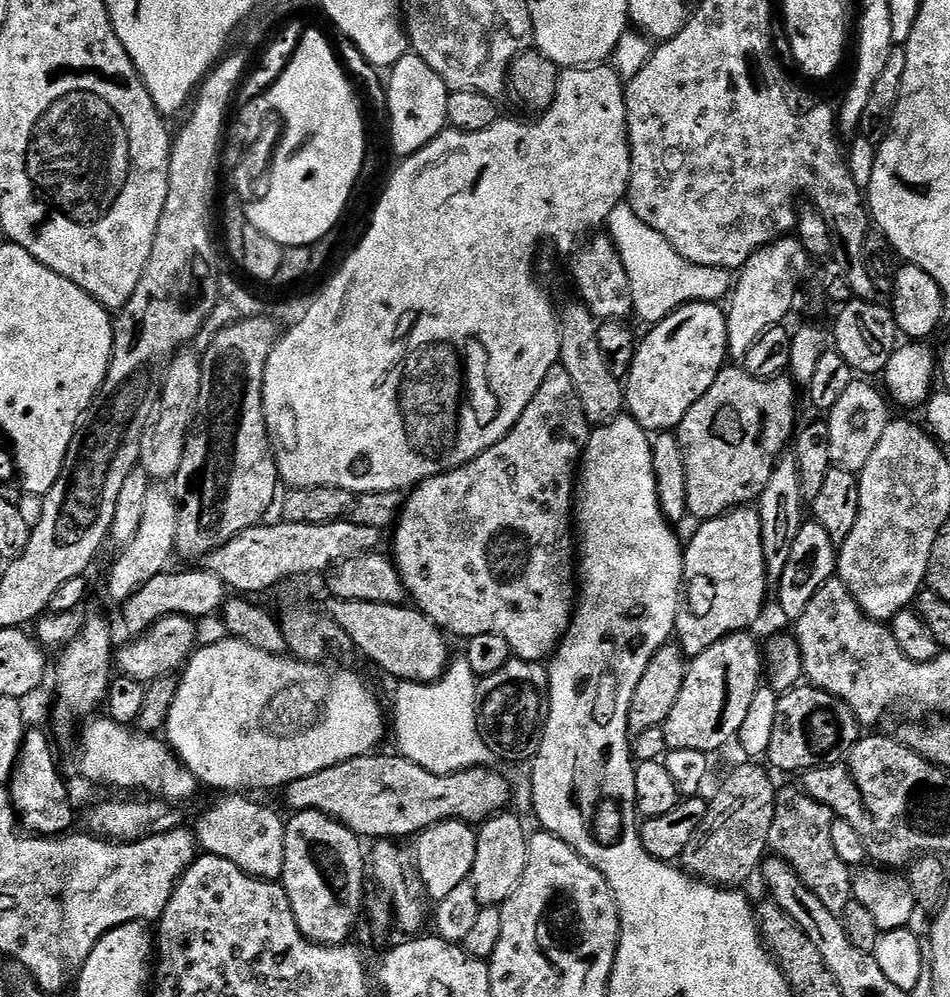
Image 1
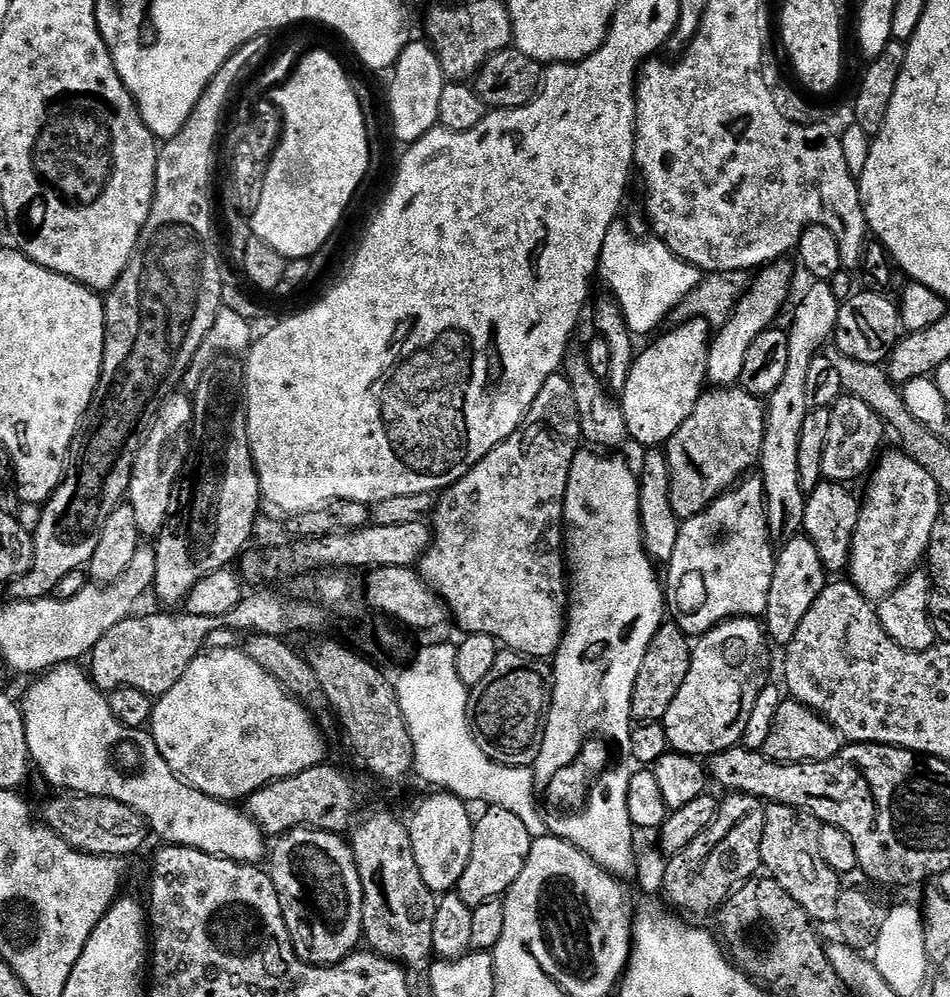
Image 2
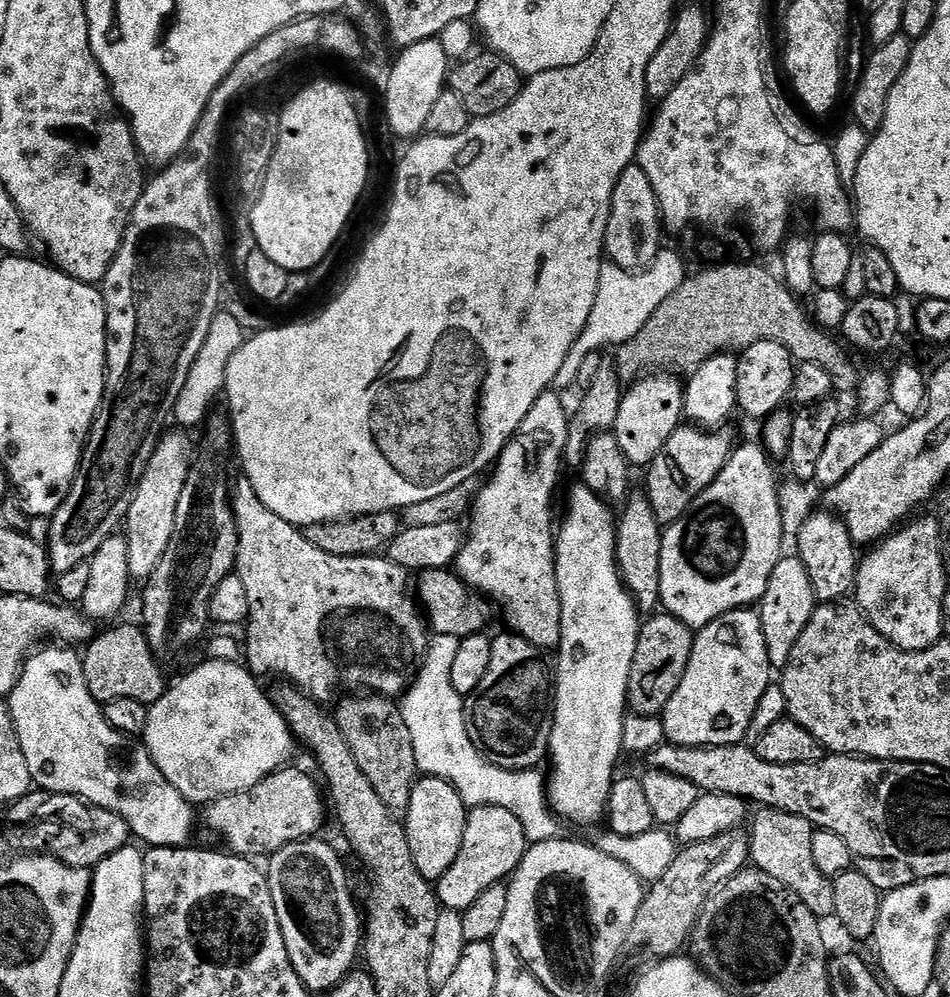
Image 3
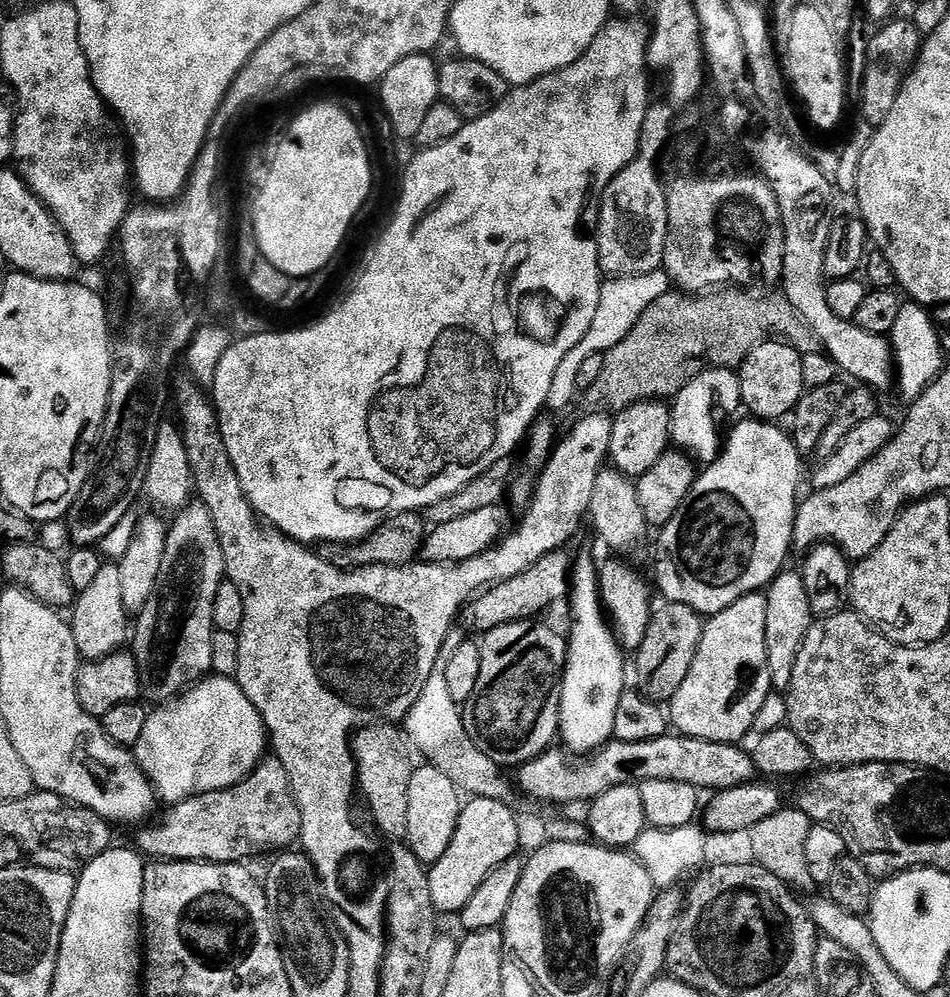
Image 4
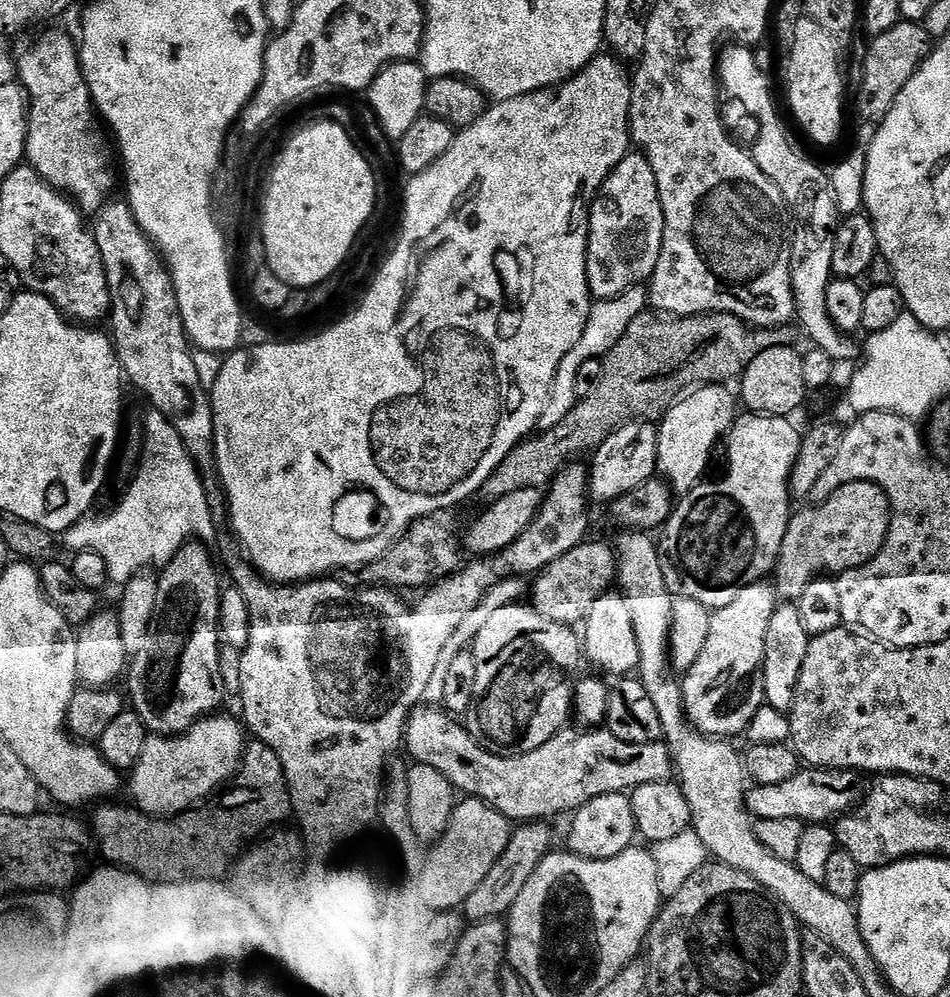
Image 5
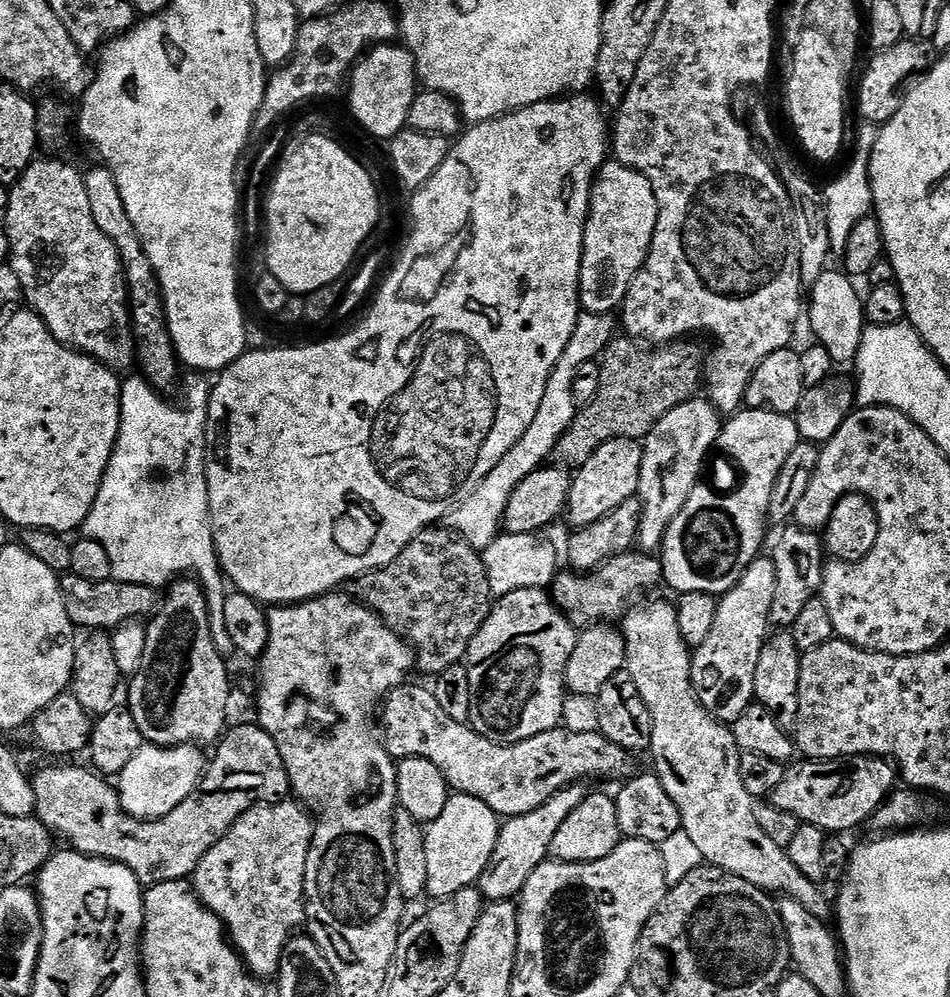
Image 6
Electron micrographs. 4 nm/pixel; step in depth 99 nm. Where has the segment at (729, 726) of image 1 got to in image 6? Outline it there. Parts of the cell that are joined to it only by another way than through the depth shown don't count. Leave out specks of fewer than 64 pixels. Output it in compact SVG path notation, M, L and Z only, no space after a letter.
M761 554L736 585L719 597L714 627L706 642L692 652L692 685L700 705L729 726L754 702L754 670L758 670L758 654L770 635L770 602L774 602L775 589L776 567L771 555Z

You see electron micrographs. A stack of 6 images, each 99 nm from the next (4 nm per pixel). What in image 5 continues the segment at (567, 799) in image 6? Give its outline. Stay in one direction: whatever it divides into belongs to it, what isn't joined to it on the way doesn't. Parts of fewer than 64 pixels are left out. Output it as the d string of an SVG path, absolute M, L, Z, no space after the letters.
M524 822L513 831L506 850L502 850L502 858L494 862L494 867L490 869L490 874L486 874L486 878L482 878L478 890L474 890L470 898L466 898L462 912L469 921L479 922L507 917L514 902L518 902L518 894L522 894L522 886L530 882L534 870L538 870L538 866L553 847L552 832L548 827L544 822Z

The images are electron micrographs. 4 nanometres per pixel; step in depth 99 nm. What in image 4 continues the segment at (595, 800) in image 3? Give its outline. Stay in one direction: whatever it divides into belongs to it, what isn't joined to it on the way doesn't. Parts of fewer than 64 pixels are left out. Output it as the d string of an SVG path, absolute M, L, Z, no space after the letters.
M576 556L570 577L572 604L572 633L567 633L568 661L564 679L560 682L560 730L563 747L572 754L595 752L613 739L614 713L618 698L626 690L624 684L625 653L616 633L606 619L600 602L598 564L588 556Z

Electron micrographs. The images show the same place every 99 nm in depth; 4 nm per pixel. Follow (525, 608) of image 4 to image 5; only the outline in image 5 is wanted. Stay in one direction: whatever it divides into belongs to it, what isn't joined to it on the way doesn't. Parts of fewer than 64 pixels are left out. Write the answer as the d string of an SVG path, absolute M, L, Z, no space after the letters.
M600 540L594 541L593 544L585 542L562 554L562 558L550 562L531 581L533 584L530 607L554 622L576 626L583 621L590 606L594 606L594 602L613 587L615 580L616 553L613 545L603 544Z

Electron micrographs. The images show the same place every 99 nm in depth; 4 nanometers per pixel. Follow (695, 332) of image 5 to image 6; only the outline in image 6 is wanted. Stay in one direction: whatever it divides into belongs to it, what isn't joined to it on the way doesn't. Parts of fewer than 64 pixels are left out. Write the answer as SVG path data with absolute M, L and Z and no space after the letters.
M613 338L604 350L602 359L599 361L600 385L592 396L588 405L581 407L576 413L574 422L562 434L558 446L554 446L551 459L559 467L575 470L583 466L590 459L590 454L598 450L606 442L614 438L630 438L631 440L643 441L644 437L674 406L682 406L682 402L693 399L696 392L701 391L704 365L706 363L705 349L700 349L695 344L695 339L685 338L663 346L649 346L647 343L631 338Z

